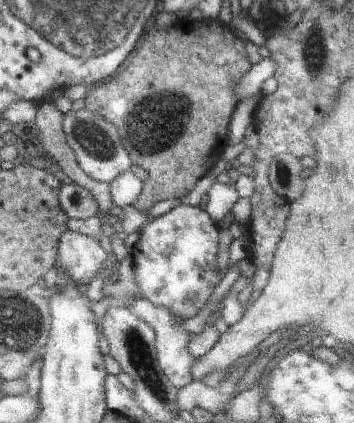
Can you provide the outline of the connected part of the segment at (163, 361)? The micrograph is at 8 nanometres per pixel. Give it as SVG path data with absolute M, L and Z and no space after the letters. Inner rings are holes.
M141 296L134 299L128 309L147 325L150 325L150 328L154 331L157 361L162 372L168 377L168 381L178 390L191 383L193 380L190 369L192 369L192 363L194 363L196 357L190 355L190 351L188 351L188 341L190 341L193 334L182 329L183 321L186 321L186 319L178 313L170 313L170 309L166 309L166 307L151 305L148 299Z

